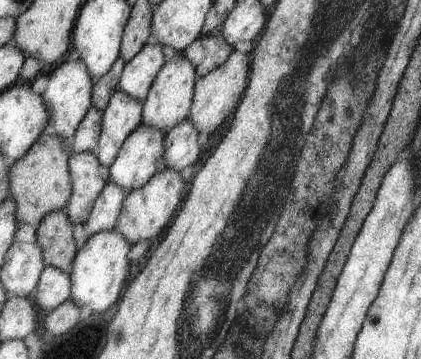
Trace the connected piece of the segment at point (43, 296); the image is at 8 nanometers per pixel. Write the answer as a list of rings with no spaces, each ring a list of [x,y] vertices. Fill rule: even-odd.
[[[47,266],[41,272],[31,299],[39,305],[39,309],[50,312],[70,298],[71,288],[72,283],[68,272]]]

